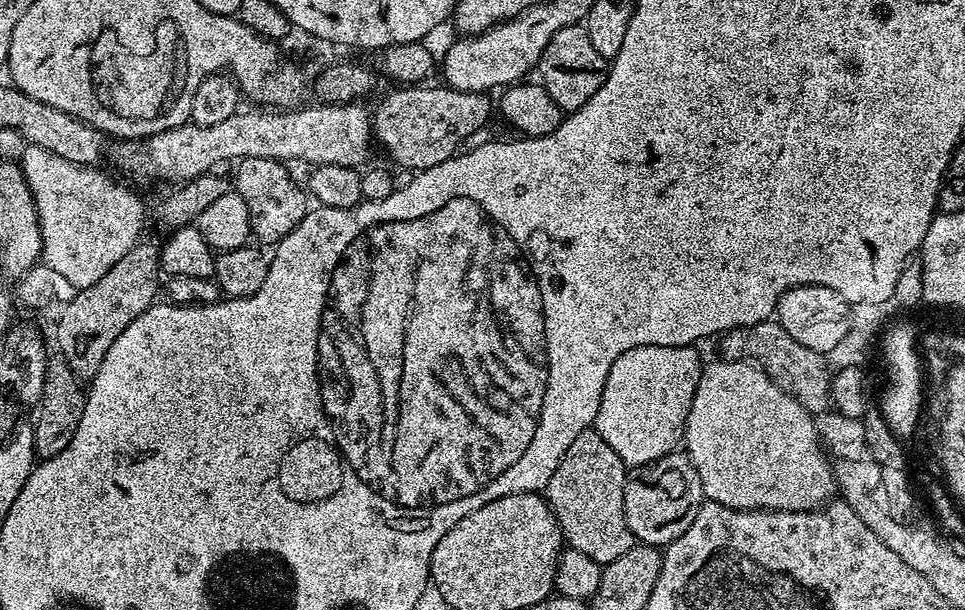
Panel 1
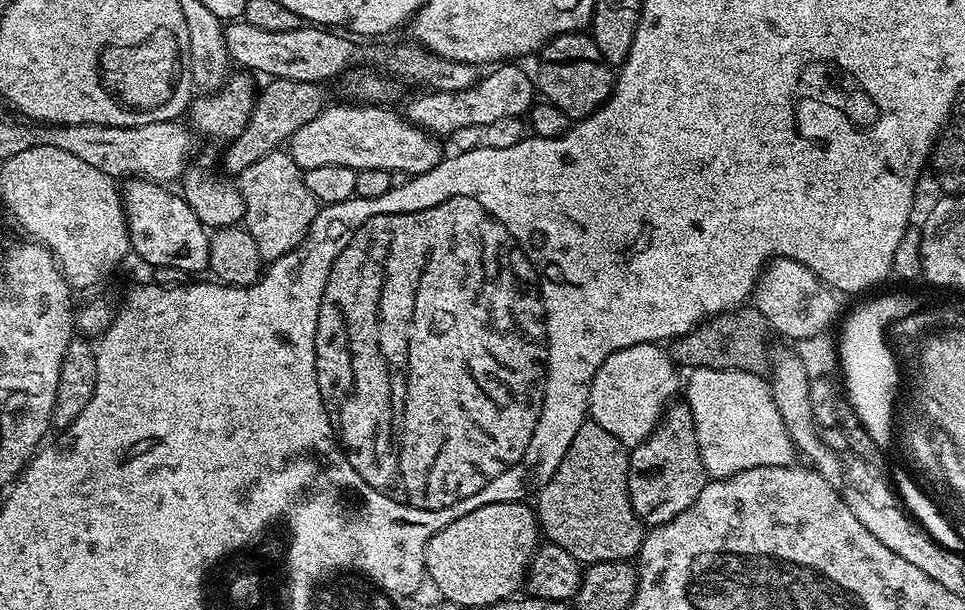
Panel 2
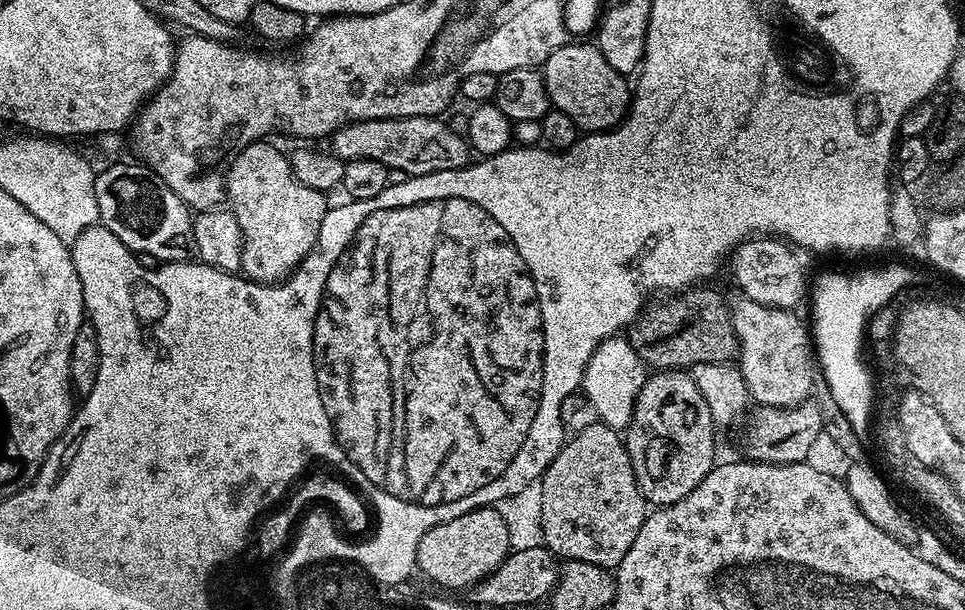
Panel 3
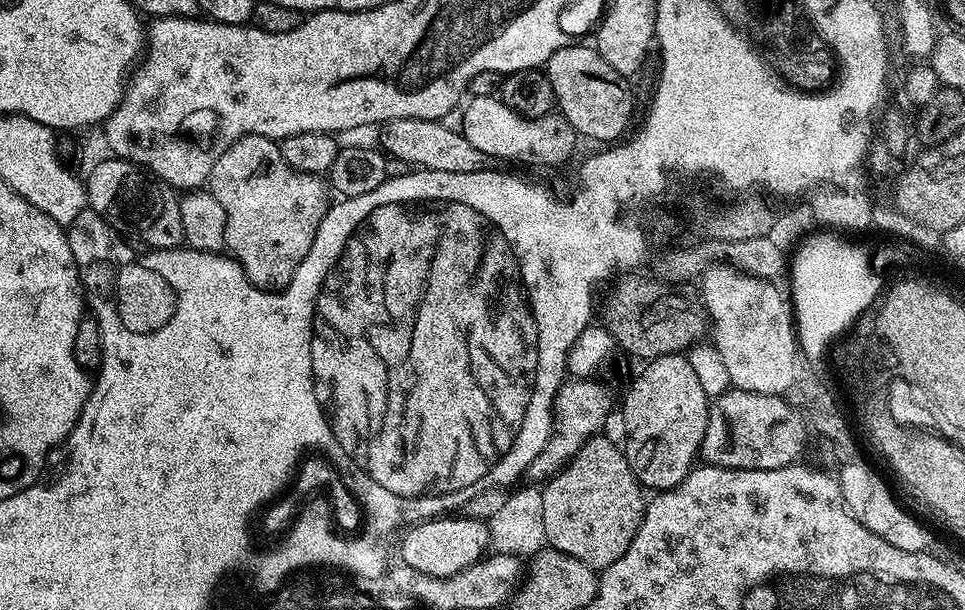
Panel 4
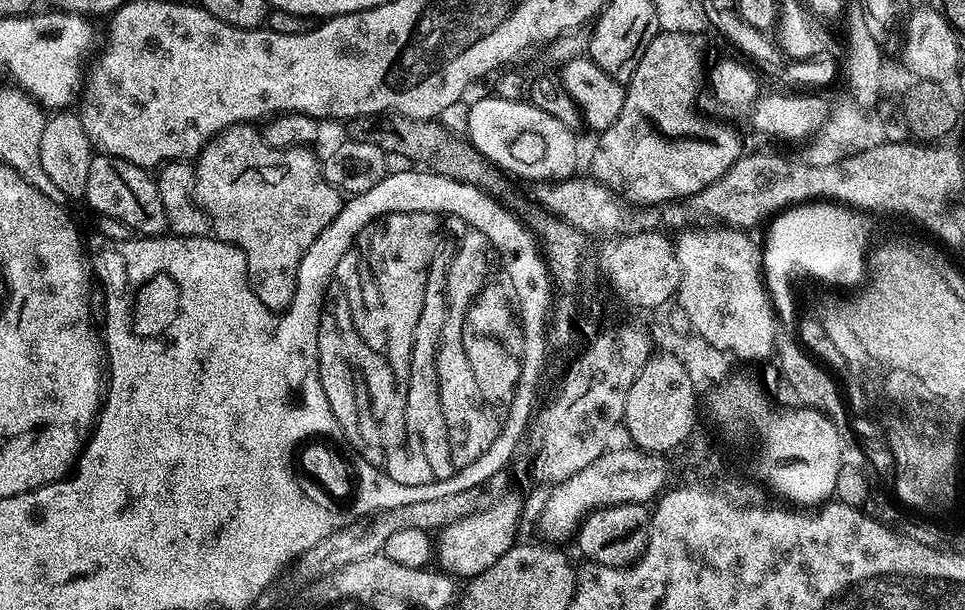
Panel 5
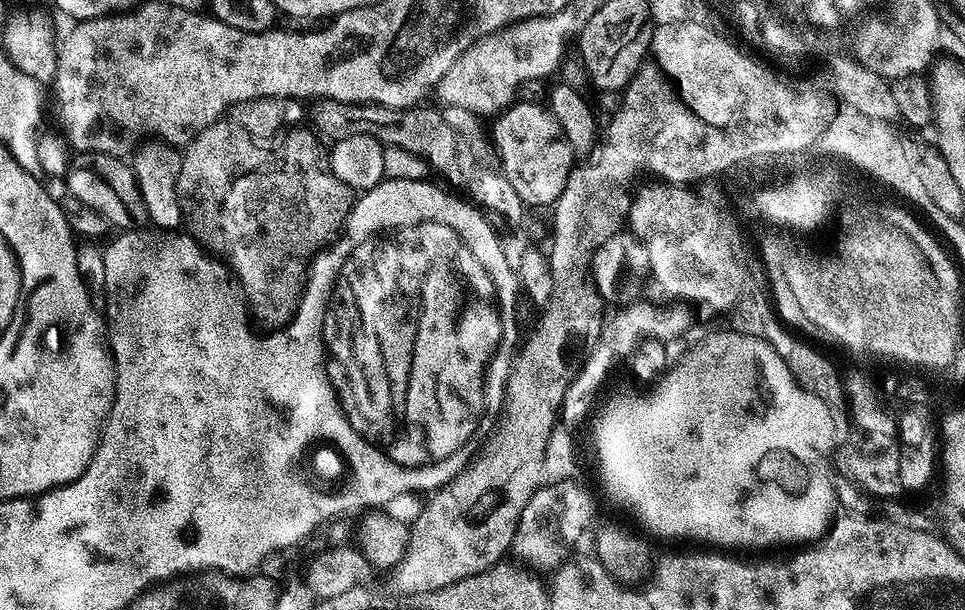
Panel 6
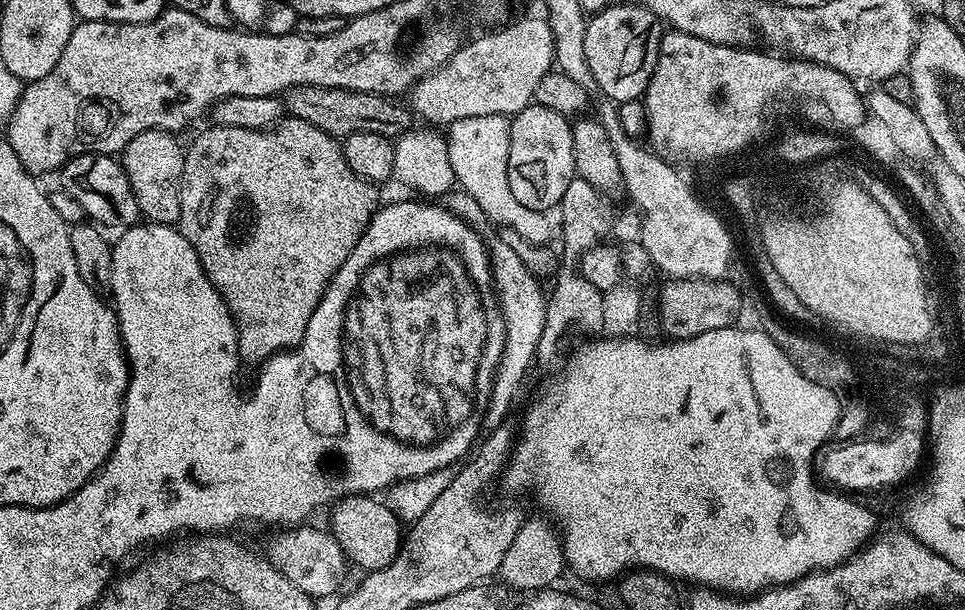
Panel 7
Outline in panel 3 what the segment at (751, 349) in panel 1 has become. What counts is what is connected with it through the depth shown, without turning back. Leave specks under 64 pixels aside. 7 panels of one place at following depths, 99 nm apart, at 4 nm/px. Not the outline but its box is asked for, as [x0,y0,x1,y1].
[628,286,740,370]

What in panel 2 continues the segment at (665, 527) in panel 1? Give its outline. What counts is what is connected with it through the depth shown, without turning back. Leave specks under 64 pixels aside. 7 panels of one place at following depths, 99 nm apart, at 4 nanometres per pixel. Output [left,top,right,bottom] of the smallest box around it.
[628,403,706,526]

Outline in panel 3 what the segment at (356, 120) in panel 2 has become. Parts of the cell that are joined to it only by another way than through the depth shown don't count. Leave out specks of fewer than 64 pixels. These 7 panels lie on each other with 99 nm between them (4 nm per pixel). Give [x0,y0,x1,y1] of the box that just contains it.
[330,116,470,177]

